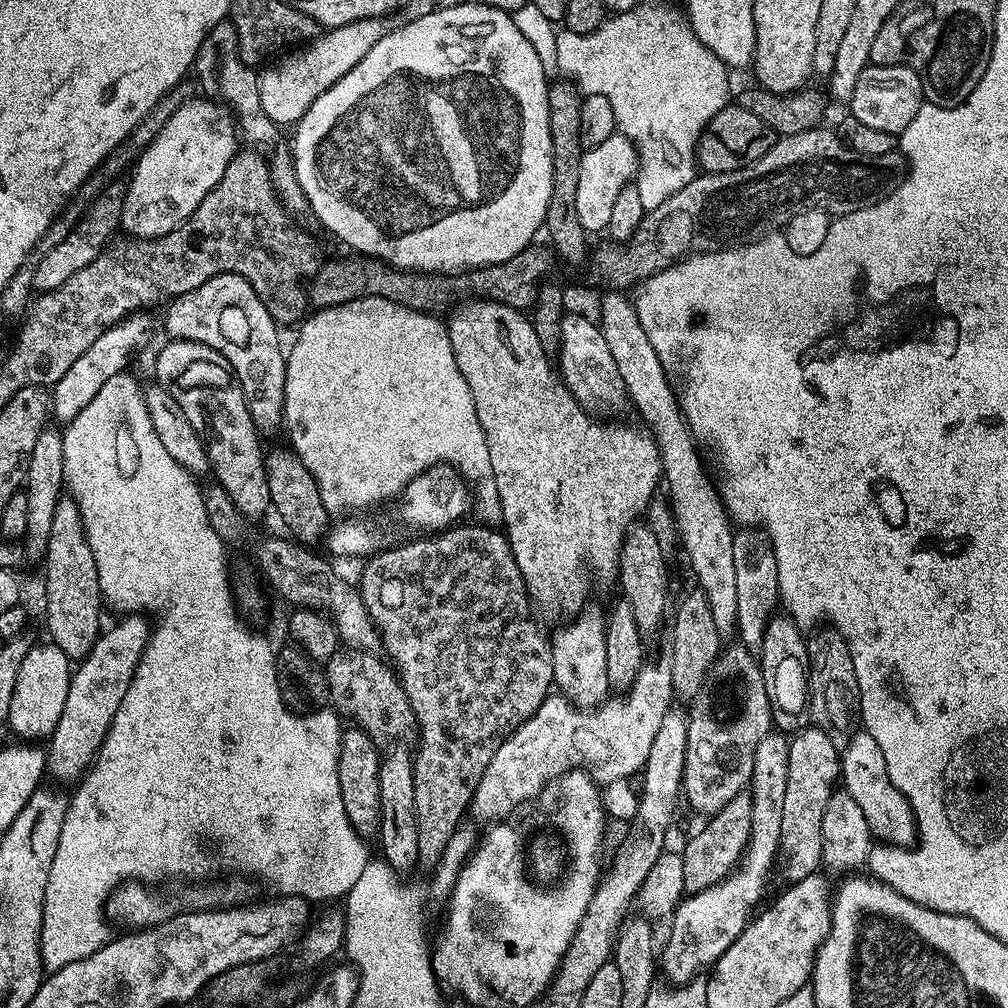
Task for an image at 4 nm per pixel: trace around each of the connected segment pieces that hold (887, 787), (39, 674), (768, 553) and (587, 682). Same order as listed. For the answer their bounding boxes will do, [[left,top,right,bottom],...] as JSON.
[[842,730,917,846],[9,642,73,742],[733,530,780,653],[552,608,610,710]]

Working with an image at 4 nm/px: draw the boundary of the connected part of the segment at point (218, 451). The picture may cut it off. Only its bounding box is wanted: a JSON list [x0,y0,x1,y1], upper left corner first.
[156,339,272,518]

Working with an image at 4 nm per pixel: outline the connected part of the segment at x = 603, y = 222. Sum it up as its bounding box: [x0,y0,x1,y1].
[578,135,638,234]

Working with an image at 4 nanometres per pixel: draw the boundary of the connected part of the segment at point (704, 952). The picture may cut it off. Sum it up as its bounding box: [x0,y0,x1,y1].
[660,804,781,986]

